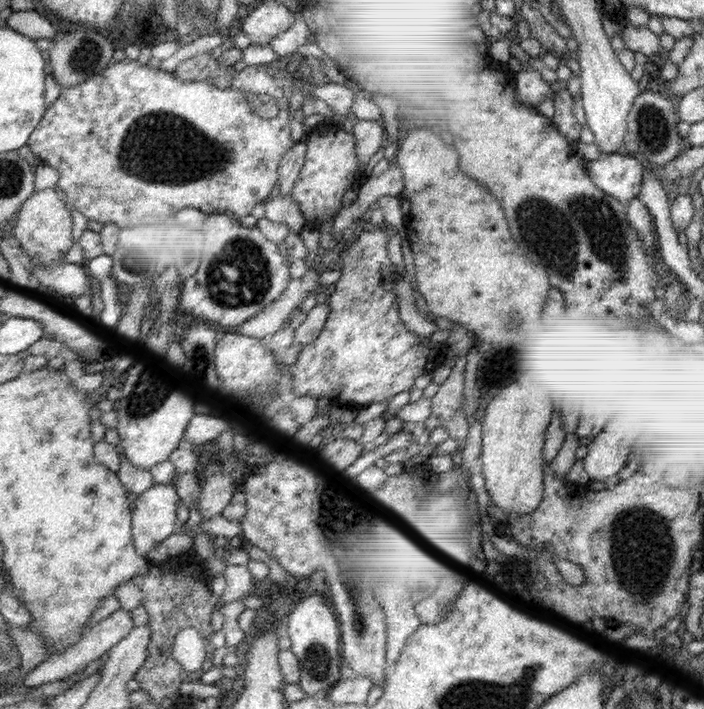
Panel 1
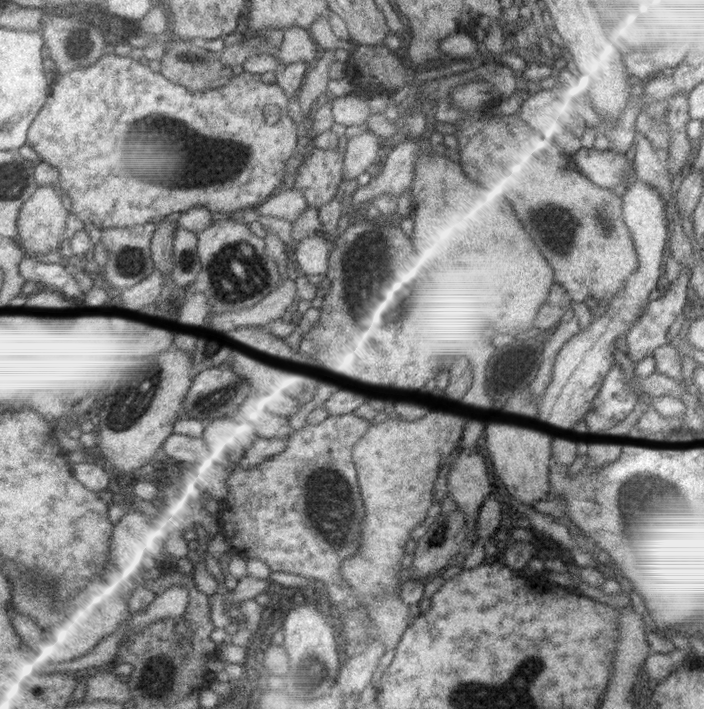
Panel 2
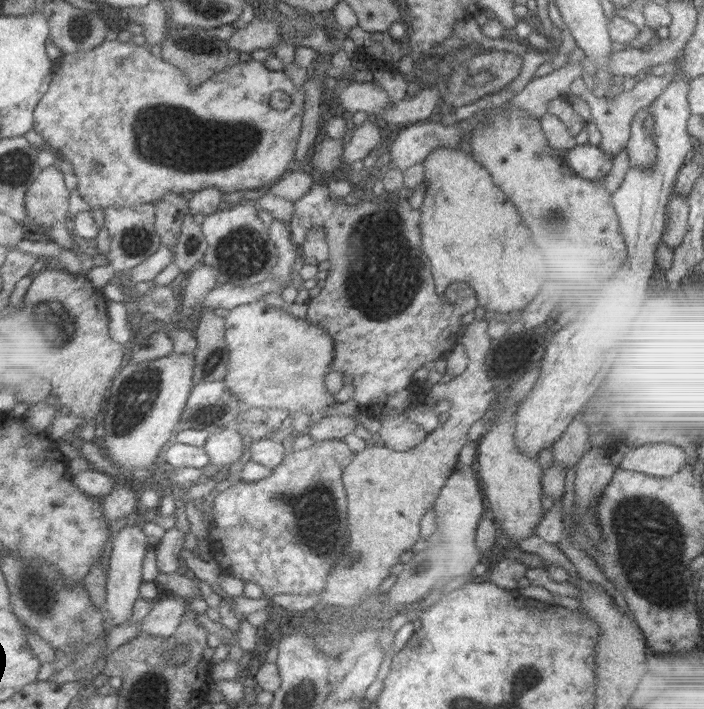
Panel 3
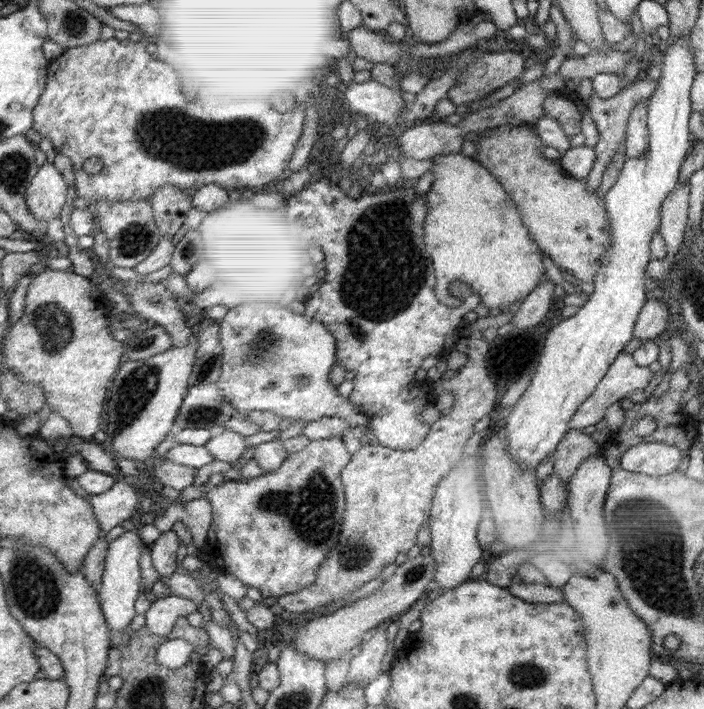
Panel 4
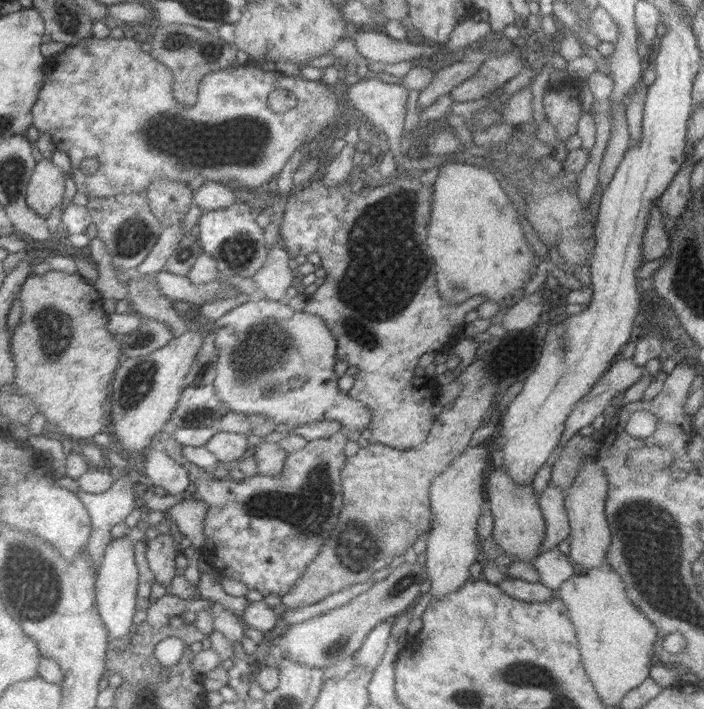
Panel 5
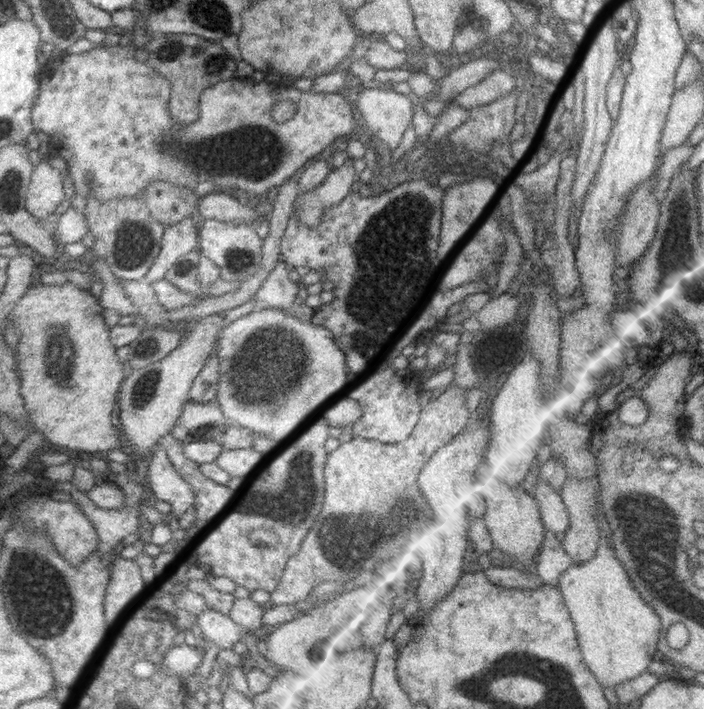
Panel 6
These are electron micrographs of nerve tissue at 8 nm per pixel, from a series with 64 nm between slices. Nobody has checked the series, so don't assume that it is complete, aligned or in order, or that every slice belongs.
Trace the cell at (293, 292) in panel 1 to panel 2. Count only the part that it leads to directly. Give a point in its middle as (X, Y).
(274, 308)

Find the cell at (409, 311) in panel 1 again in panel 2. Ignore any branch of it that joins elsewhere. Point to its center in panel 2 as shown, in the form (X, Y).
(398, 463)

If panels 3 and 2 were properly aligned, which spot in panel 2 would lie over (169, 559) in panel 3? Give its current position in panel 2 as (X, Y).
(174, 539)

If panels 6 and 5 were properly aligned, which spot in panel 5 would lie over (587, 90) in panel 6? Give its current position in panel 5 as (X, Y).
(606, 97)

